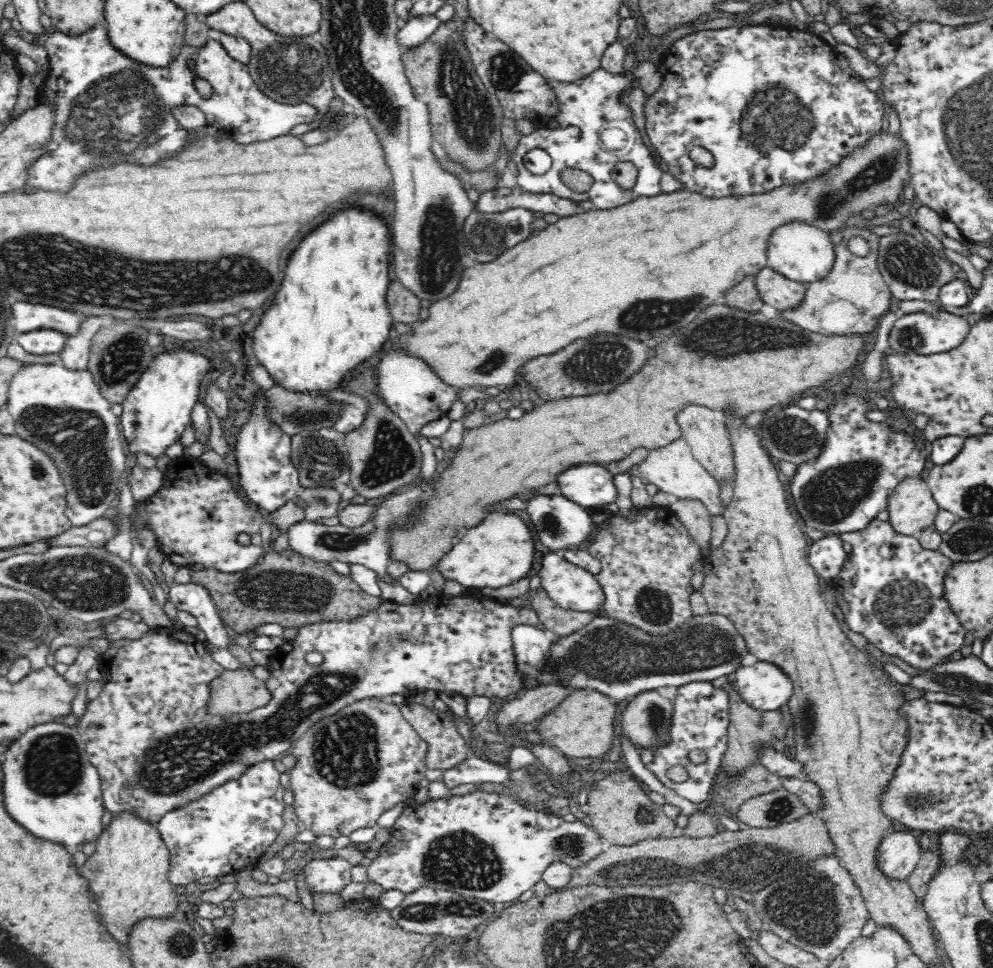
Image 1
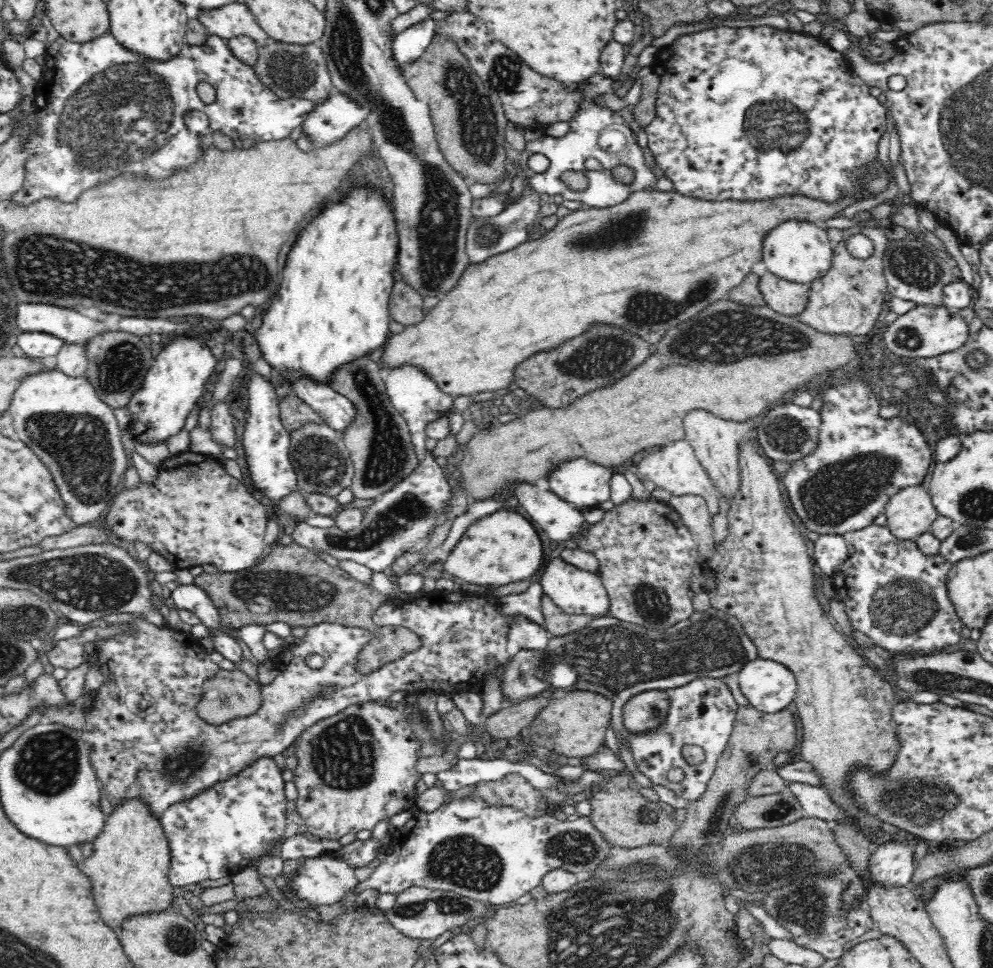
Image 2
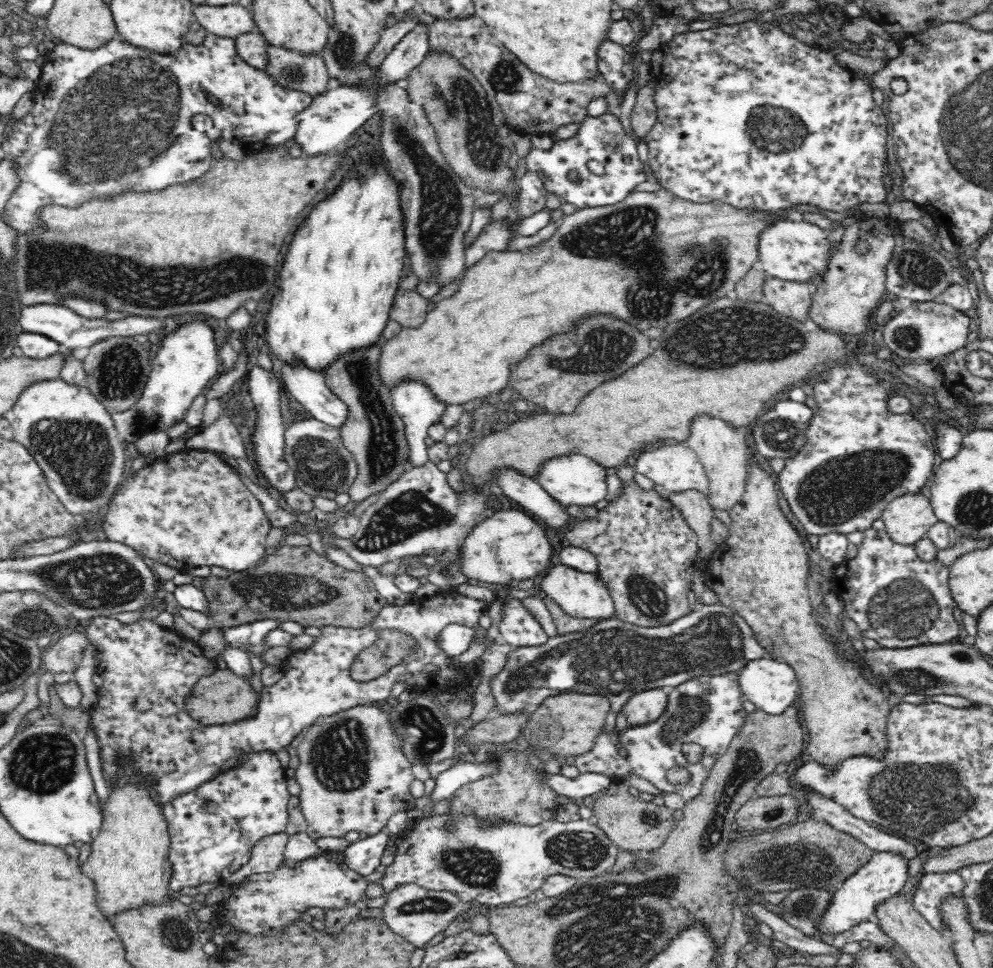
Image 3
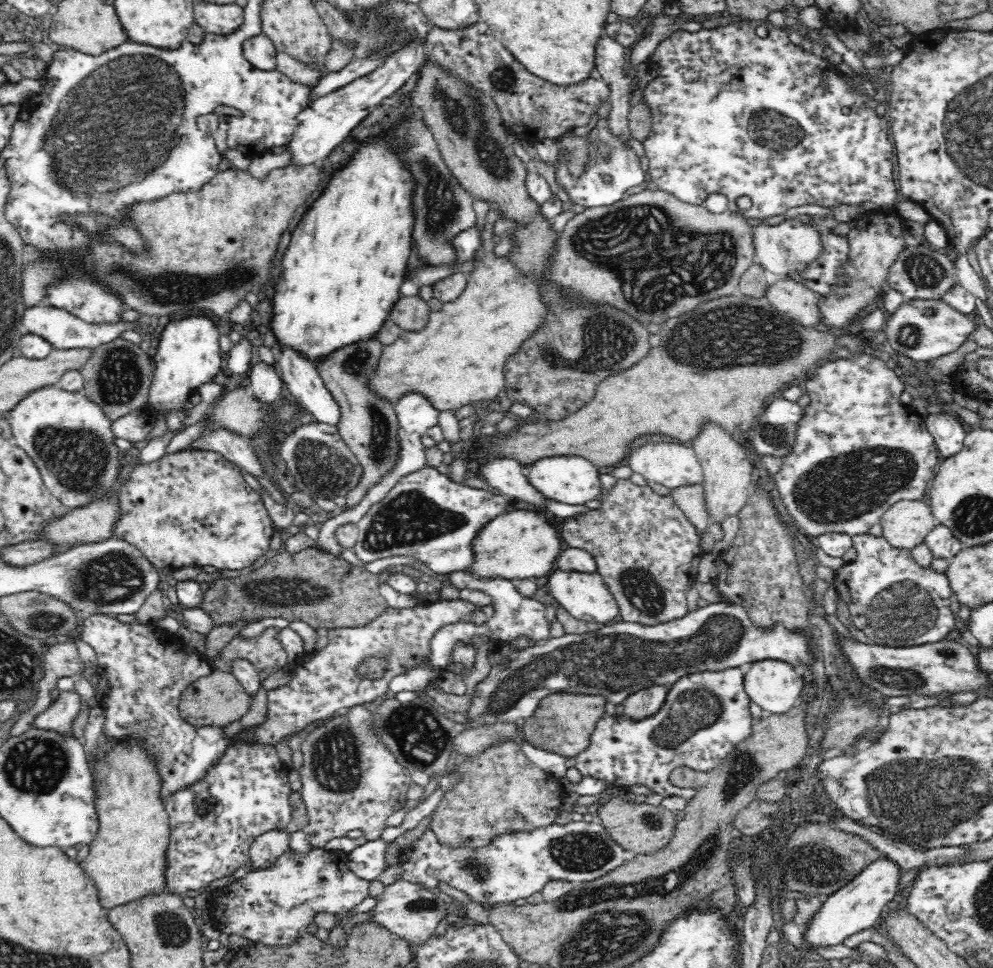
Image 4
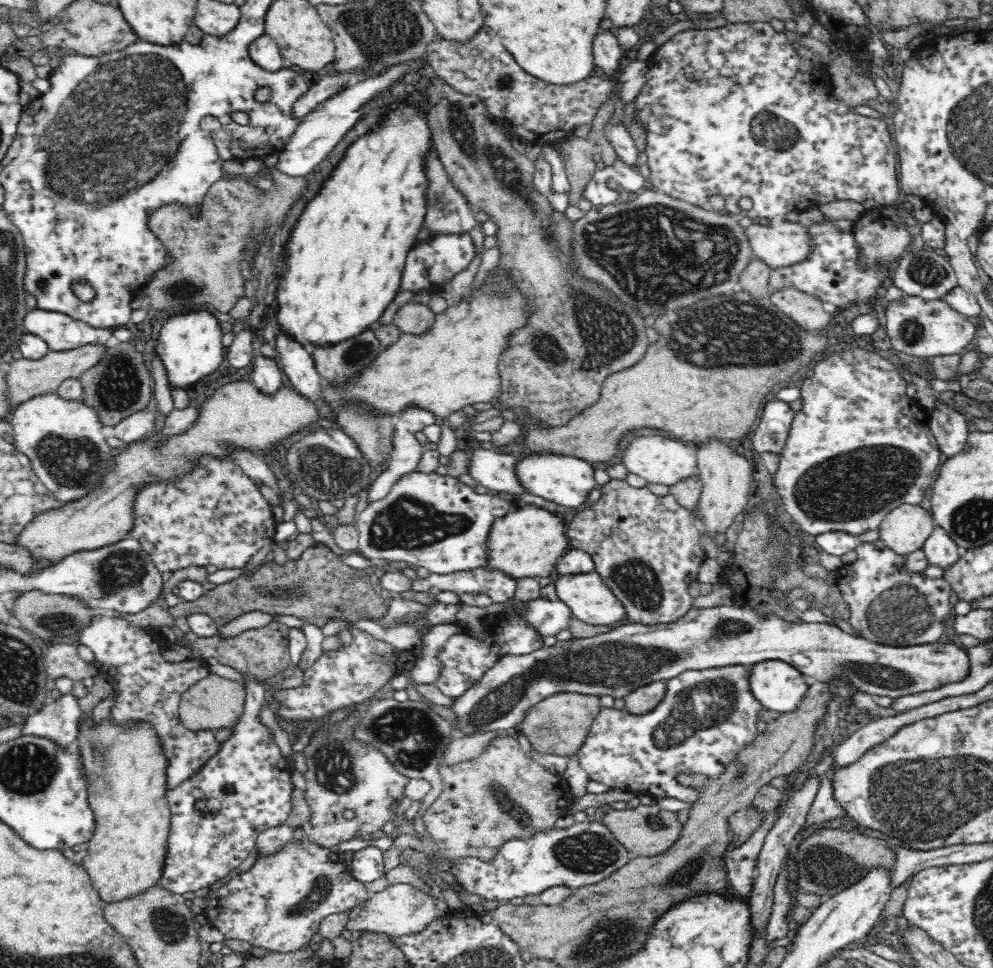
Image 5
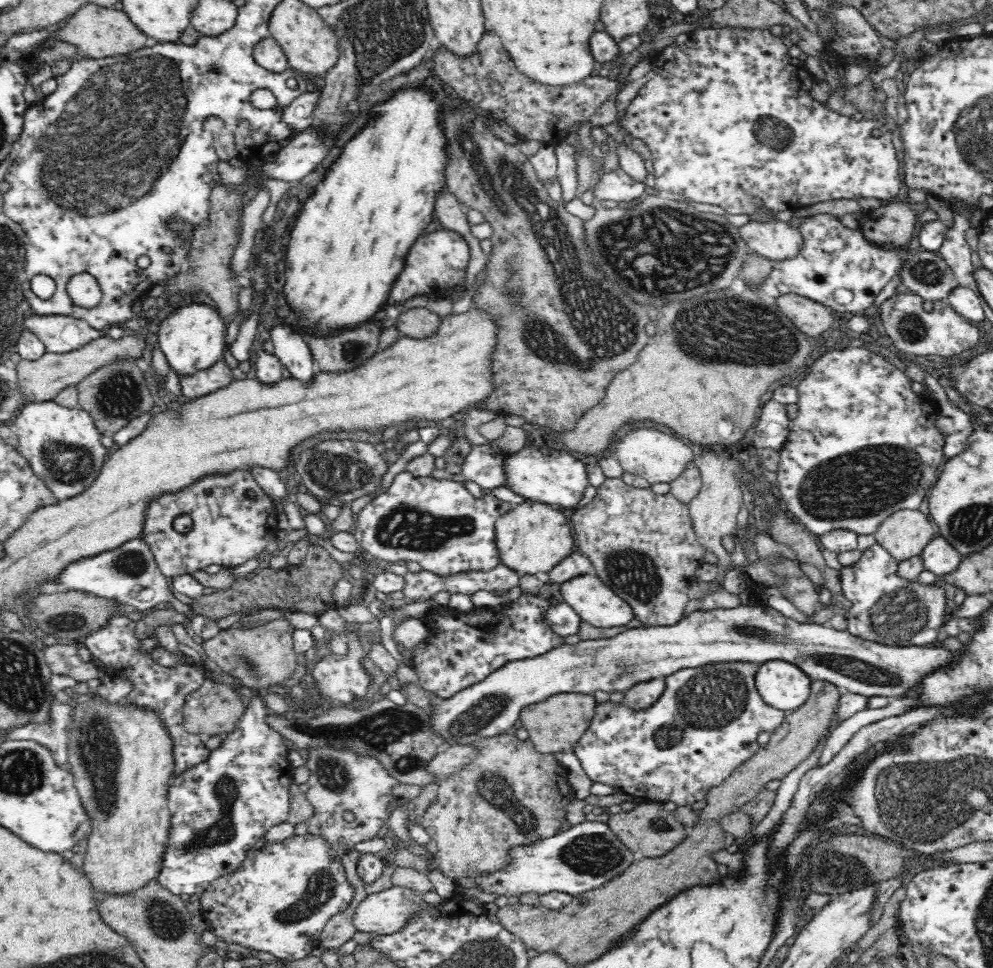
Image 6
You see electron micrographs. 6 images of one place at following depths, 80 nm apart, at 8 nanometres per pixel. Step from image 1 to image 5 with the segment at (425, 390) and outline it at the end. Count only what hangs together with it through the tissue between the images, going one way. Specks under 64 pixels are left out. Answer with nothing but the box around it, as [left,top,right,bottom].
[369,408,438,501]

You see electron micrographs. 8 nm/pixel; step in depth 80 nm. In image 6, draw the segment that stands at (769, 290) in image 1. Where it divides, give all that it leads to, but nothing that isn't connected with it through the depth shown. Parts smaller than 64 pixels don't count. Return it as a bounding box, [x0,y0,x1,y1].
[776,294,834,338]

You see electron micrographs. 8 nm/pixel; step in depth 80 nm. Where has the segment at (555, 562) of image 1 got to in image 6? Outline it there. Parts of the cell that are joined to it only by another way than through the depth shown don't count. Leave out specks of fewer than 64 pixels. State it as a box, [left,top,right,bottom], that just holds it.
[560,572,636,628]

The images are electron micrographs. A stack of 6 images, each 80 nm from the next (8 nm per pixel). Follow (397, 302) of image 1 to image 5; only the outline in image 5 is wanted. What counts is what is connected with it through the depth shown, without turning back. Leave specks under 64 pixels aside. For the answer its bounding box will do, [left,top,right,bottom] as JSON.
[393,303,436,335]

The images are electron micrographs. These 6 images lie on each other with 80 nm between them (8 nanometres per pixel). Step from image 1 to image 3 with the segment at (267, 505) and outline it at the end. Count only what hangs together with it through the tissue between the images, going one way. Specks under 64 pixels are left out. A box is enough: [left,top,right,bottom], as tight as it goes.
[247,365,296,492]

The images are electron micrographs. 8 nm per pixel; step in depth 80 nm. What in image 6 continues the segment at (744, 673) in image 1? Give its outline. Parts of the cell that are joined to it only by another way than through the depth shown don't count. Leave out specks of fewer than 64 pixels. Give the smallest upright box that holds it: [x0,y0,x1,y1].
[755,660,813,712]

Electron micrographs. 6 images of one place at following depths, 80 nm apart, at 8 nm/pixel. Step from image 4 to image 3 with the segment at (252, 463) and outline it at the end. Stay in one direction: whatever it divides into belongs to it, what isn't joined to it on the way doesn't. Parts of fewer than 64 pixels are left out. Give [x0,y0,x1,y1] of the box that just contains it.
[186,412,247,460]

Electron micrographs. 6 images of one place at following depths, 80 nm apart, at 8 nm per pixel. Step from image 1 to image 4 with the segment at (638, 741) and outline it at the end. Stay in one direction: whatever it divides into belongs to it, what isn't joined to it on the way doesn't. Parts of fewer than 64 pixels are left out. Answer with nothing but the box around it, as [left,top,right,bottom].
[623,684,668,718]

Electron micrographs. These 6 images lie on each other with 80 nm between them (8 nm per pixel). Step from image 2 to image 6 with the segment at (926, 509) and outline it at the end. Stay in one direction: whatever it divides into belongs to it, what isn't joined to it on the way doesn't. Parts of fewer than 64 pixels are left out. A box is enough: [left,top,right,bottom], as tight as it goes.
[873,509,934,563]

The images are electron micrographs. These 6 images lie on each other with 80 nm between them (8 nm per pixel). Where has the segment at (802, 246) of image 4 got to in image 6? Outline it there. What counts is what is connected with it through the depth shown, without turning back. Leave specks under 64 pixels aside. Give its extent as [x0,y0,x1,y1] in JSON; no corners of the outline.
[738,219,802,261]

